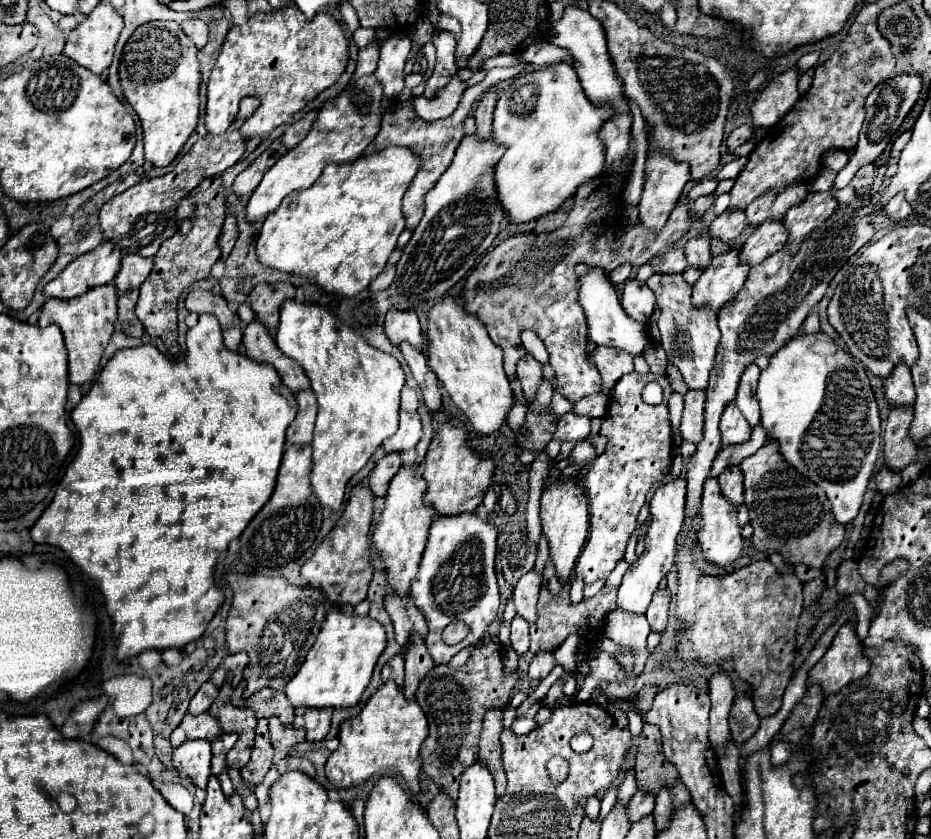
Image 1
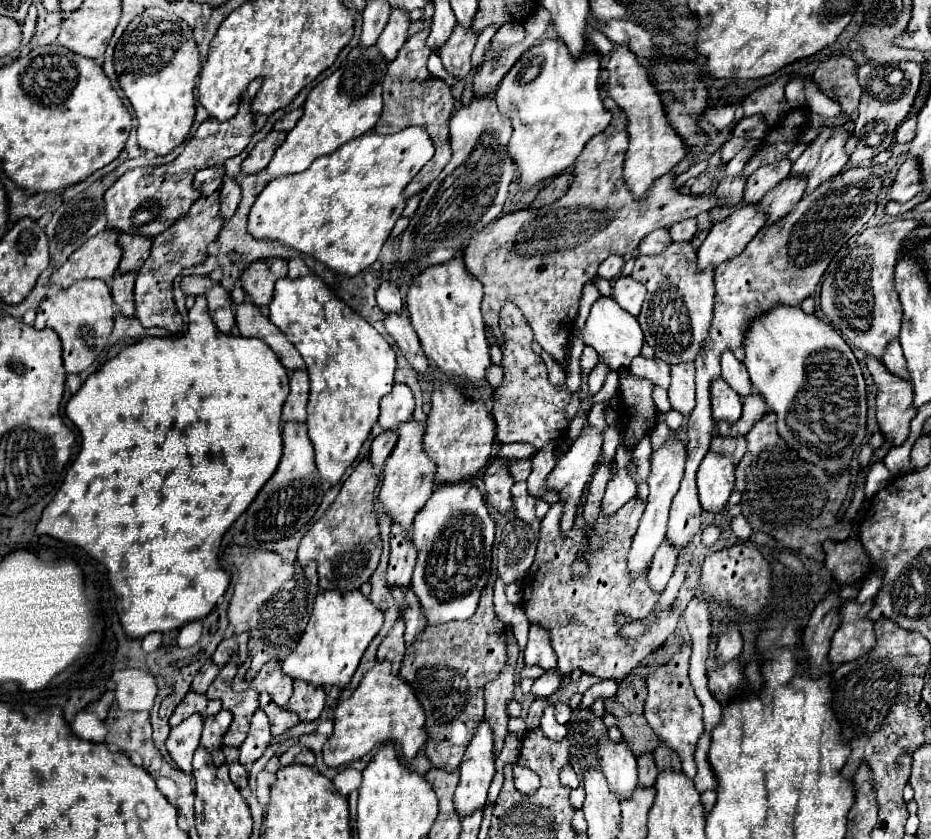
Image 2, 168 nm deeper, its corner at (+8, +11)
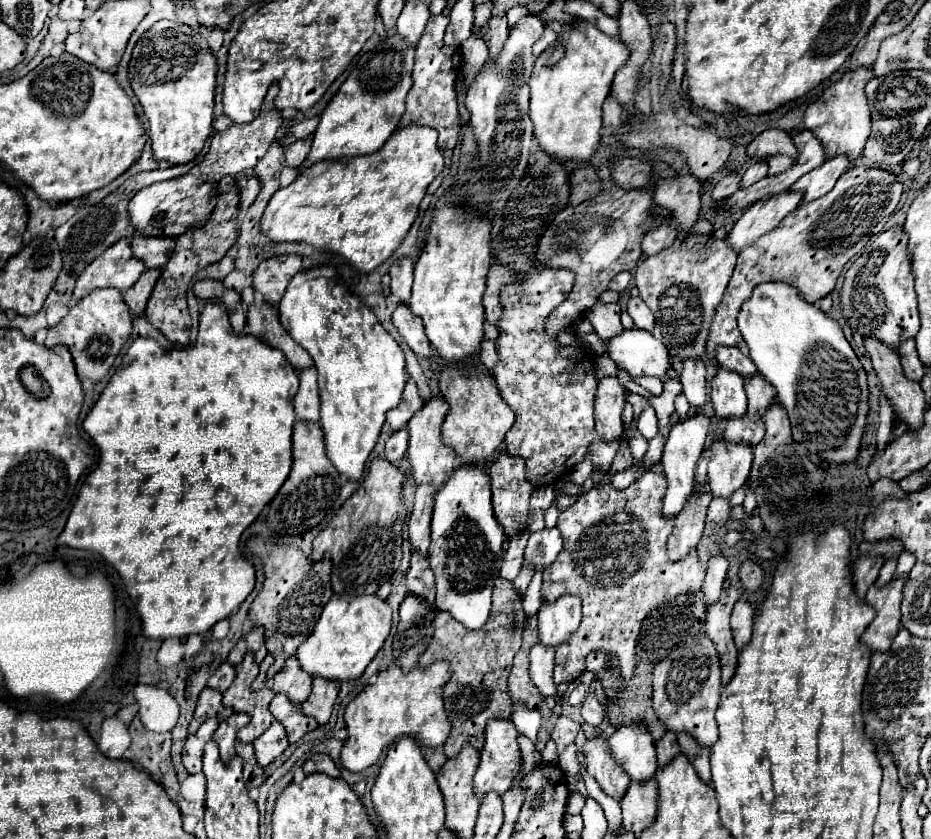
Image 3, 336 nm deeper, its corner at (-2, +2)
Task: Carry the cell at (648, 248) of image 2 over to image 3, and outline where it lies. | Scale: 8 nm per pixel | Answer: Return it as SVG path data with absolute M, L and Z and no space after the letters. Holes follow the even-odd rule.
M666 224L666 226L658 226L654 230L650 230L644 240L642 240L642 250L646 256L654 256L658 254L660 250L672 246L672 242L676 240L678 232L676 232L676 226L674 224Z

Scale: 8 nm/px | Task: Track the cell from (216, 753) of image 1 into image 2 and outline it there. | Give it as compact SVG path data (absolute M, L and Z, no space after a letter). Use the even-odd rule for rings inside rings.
M222 709L218 715L206 717L204 719L204 729L202 729L202 745L210 751L210 755L216 755L222 747L222 737L228 731L232 723L232 713Z

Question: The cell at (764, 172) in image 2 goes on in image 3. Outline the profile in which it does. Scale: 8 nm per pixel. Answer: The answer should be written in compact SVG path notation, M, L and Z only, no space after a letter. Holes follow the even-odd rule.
M774 156L768 160L768 176L776 176L784 170L790 170L794 160L790 156Z

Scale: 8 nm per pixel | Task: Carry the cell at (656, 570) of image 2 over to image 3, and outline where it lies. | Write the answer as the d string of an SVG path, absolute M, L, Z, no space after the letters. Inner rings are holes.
M704 486L702 490L704 490L704 494L698 494L700 498L692 496L686 502L680 516L676 516L676 526L668 538L668 556L676 562L680 558L686 558L688 552L694 550L702 538L706 510L712 500L708 486Z

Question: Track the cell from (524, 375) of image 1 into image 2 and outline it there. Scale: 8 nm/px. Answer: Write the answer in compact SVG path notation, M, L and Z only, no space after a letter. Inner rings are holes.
M504 303L500 311L500 331L504 335L502 347L502 363L504 379L492 393L494 401L494 419L496 419L496 437L500 443L530 443L536 451L540 451L546 443L554 447L564 437L568 429L566 419L566 405L570 403L570 389L566 385L556 387L548 381L546 363L532 351L532 329L526 317L520 313L516 305Z

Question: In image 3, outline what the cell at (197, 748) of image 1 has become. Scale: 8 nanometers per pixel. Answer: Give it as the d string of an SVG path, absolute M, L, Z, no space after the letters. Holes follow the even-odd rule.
M208 718L196 734L188 736L182 748L182 764L186 766L188 774L198 774L202 772L202 750L206 746L206 742L210 742L212 734L216 732L218 720L216 718Z

